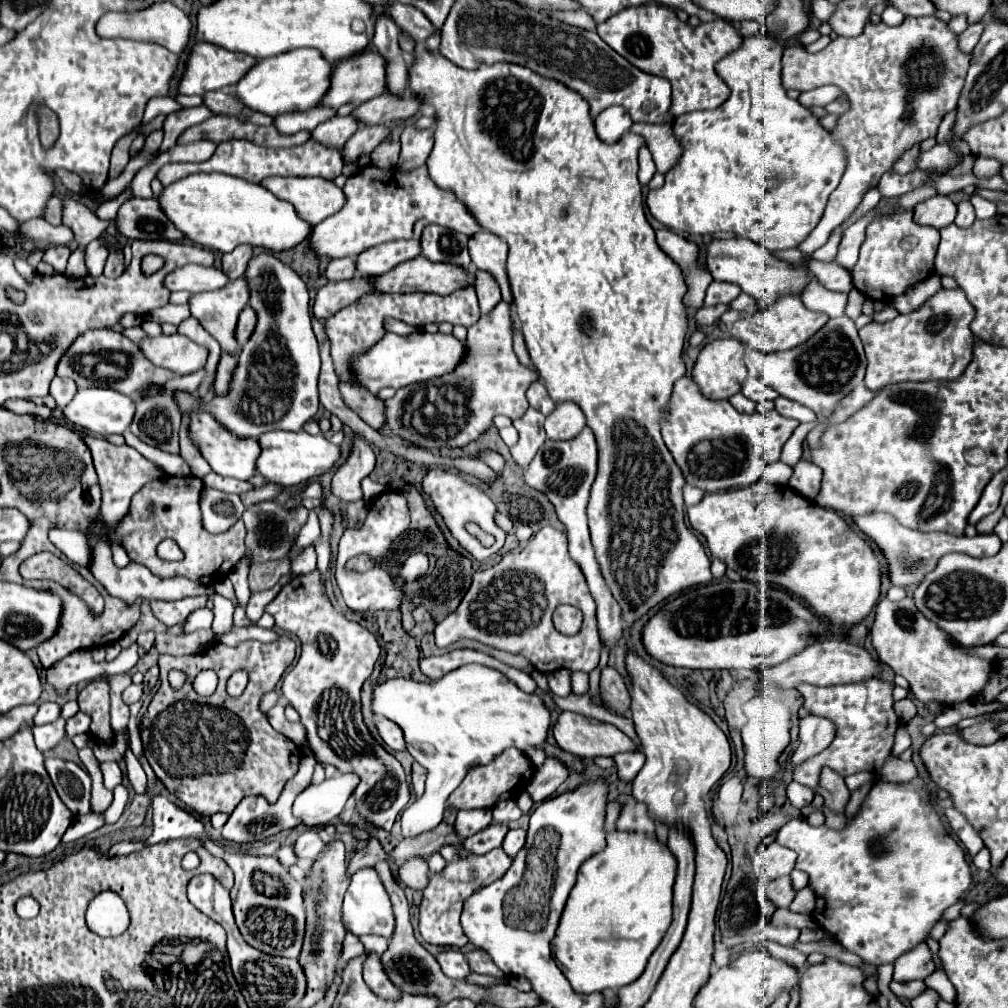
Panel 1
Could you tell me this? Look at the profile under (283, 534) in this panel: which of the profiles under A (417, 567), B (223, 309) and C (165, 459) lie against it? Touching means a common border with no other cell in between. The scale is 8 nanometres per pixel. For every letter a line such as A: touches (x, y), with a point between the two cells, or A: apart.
A: apart
B: apart
C: apart

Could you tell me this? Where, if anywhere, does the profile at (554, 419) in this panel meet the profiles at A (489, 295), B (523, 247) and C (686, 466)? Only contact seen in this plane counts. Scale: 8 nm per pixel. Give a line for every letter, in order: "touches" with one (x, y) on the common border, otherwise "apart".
A: apart
B: touches (579, 409)
C: apart

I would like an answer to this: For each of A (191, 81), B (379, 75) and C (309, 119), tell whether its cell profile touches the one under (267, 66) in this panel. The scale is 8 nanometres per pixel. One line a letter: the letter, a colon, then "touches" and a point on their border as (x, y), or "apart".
A: touches (244, 75)
B: touches (329, 86)
C: touches (296, 110)

